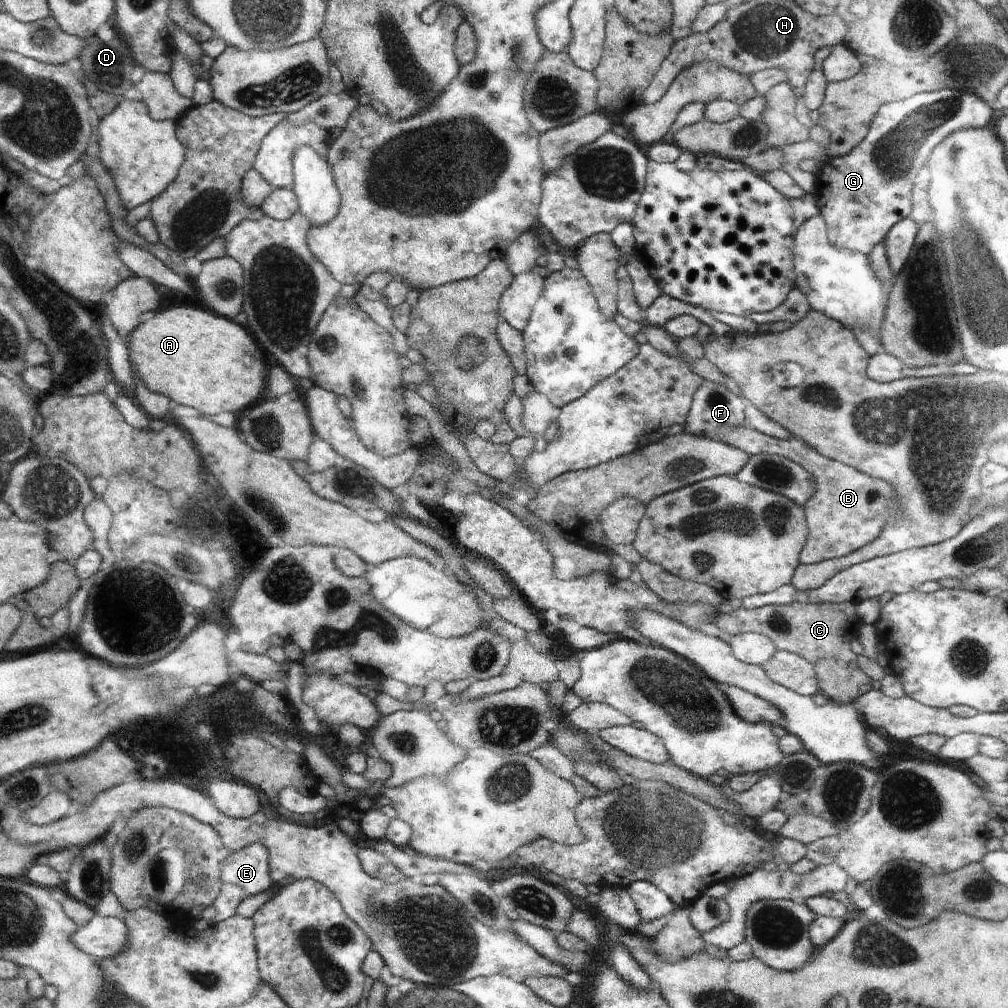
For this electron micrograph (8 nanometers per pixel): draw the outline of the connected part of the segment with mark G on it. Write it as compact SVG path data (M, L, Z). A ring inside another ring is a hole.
M940 88L924 94L916 94L904 102L884 103L876 112L868 134L844 156L829 157L819 164L813 196L819 213L827 226L827 237L838 248L859 252L868 256L872 249L885 240L890 228L910 212L912 178L922 168L930 151L950 132L959 128L984 128L992 118L992 108L972 96L972 92L960 92L956 88Z

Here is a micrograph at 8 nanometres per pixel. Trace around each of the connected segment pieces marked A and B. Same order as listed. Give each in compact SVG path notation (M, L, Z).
M194 304L192 306L174 306L168 308L168 310L158 309L151 315L143 317L142 320L146 320L146 322L144 322L144 324L139 324L133 330L130 344L128 344L129 353L131 355L130 361L132 363L132 367L130 368L143 380L144 384L146 384L146 388L148 388L150 392L160 392L160 394L168 396L170 400L174 400L174 402L178 402L178 404L192 406L192 408L200 410L200 414L204 415L220 414L220 412L238 412L238 410L242 410L242 408L254 404L254 400L262 394L264 384L266 384L266 372L268 372L266 366L264 366L264 362L262 362L262 352L260 352L260 348L256 346L256 342L250 338L250 334L248 334L242 326L238 326L236 322L232 322L232 319L223 317L219 313L213 313L203 305L197 307L197 305Z
M746 426L737 428L737 434L726 444L742 449L750 457L768 453L789 458L813 476L815 492L804 506L808 534L804 548L799 554L799 562L802 564L814 565L830 558L834 559L834 556L846 556L871 543L888 522L888 504L892 504L892 488L888 488L884 480L870 478L846 464L830 460L830 457L820 454L800 438L777 439Z

